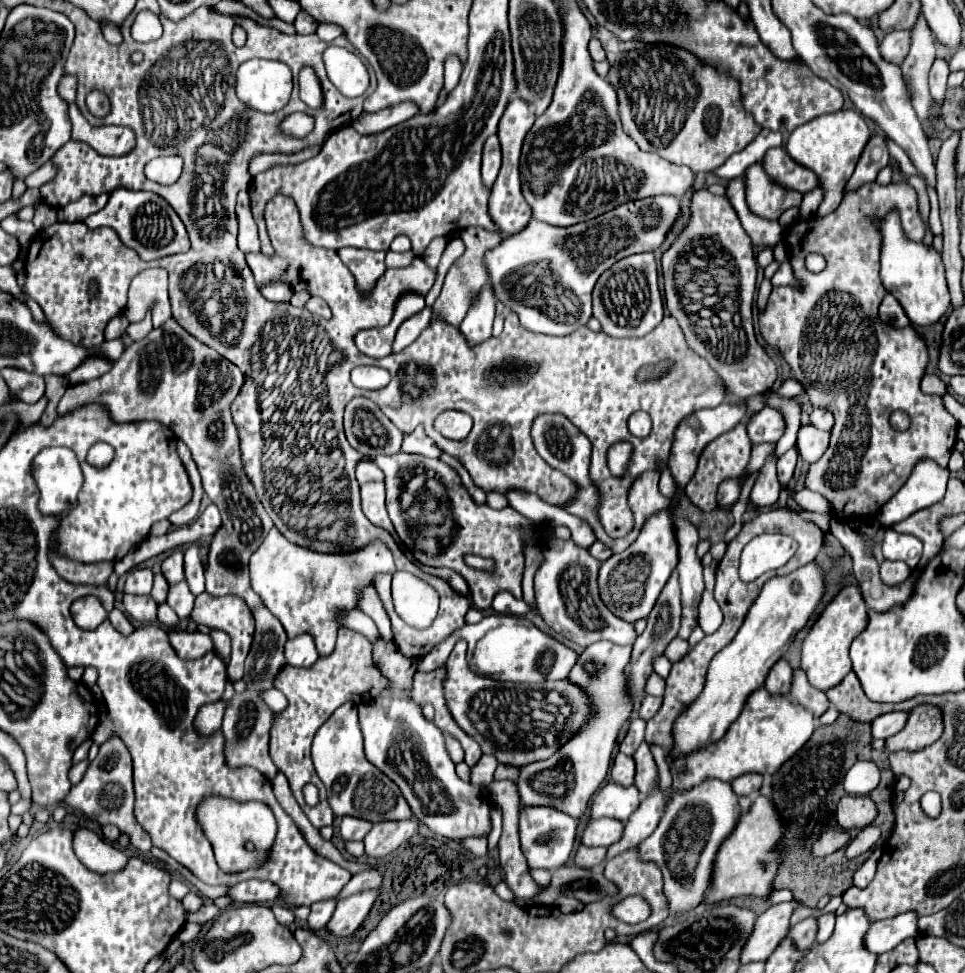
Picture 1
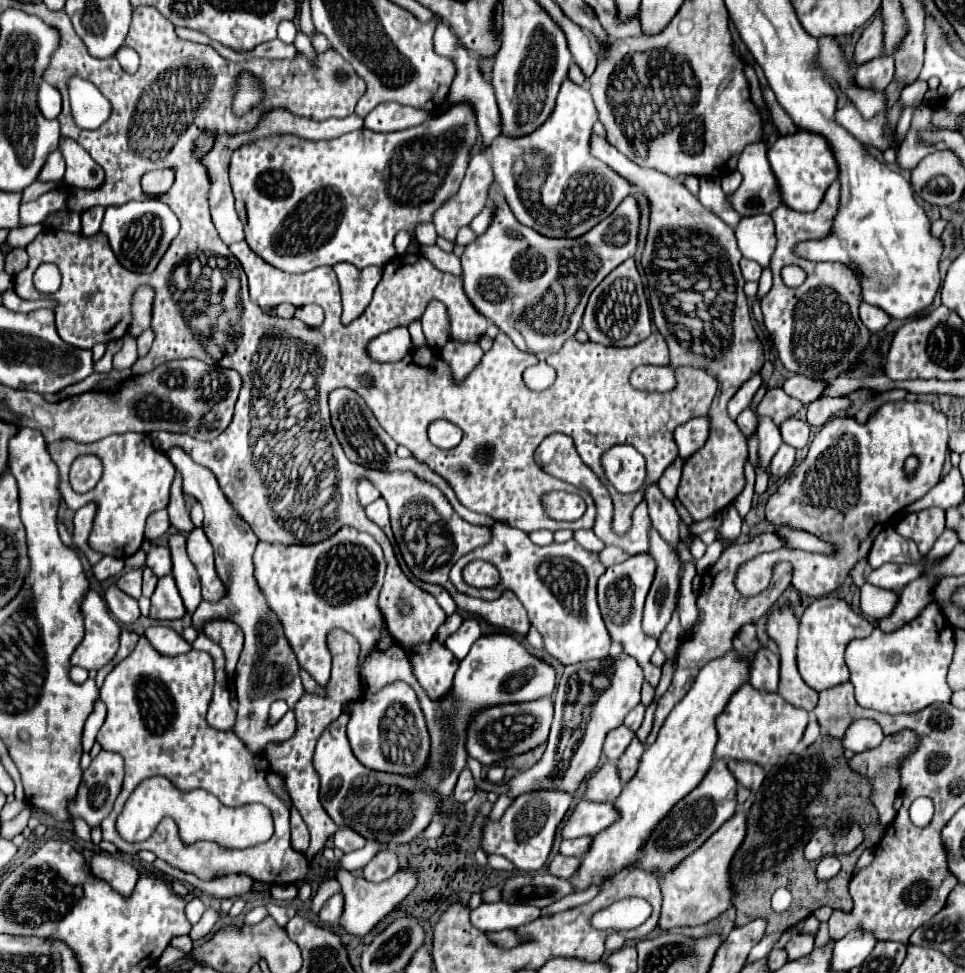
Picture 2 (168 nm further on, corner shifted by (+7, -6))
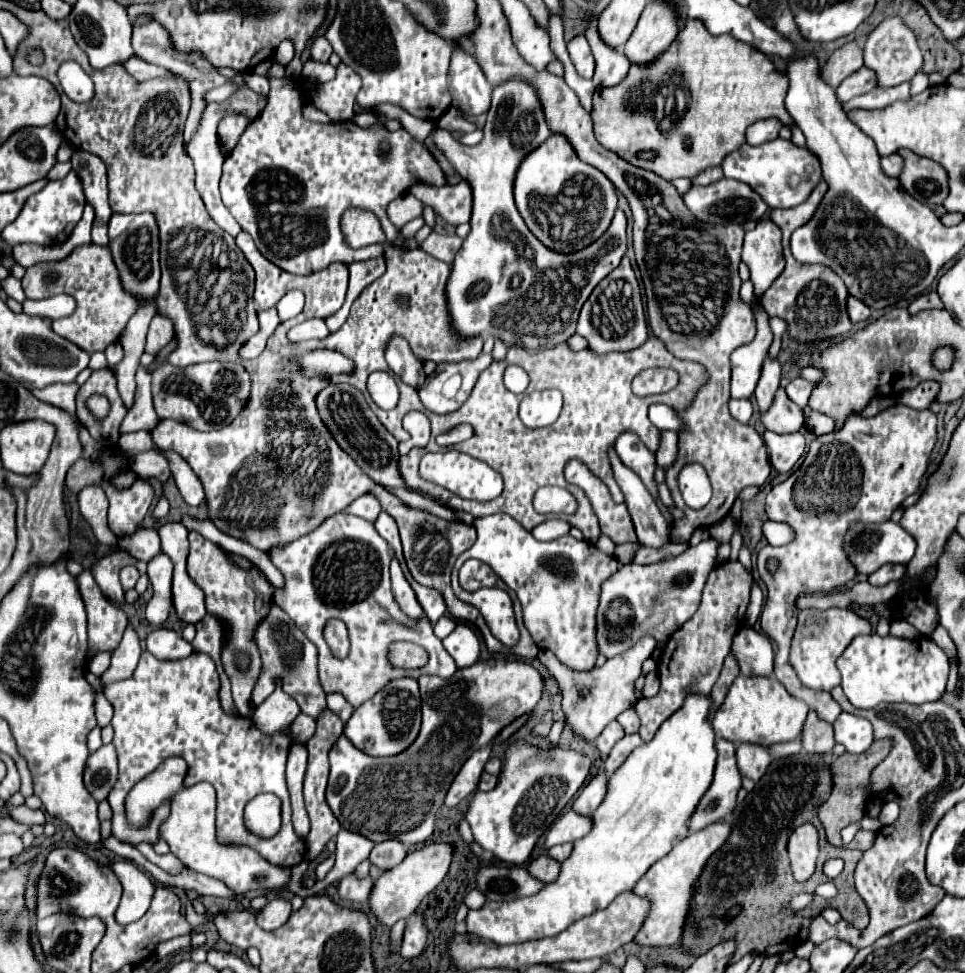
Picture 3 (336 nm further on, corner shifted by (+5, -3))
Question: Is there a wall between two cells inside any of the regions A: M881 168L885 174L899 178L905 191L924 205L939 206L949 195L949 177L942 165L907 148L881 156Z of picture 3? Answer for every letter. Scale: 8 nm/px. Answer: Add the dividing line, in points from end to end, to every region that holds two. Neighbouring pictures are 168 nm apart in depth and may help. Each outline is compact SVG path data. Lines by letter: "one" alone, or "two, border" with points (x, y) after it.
A: two, border (898, 153), (903, 157), (903, 167), (898, 177)

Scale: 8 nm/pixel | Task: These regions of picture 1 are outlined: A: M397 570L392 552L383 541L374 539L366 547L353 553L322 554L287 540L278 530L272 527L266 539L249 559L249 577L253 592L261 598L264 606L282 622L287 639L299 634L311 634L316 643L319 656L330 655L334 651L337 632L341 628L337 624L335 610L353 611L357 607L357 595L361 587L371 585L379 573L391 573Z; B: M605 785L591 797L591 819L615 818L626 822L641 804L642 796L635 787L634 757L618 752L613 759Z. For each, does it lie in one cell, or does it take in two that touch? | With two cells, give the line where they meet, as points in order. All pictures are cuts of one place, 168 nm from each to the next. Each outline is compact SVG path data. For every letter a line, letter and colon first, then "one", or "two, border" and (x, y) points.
A: one
B: two, border (609, 778), (622, 786), (633, 785)

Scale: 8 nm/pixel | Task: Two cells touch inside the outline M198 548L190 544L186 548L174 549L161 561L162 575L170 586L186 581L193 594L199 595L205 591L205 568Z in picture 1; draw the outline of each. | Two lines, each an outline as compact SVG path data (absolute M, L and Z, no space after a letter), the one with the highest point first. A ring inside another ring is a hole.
M190 544L183 551L185 581L190 591L195 595L205 591L205 568L202 566L198 548L198 546Z
M184 548L174 549L164 561L161 561L162 575L170 586L185 581L183 551Z

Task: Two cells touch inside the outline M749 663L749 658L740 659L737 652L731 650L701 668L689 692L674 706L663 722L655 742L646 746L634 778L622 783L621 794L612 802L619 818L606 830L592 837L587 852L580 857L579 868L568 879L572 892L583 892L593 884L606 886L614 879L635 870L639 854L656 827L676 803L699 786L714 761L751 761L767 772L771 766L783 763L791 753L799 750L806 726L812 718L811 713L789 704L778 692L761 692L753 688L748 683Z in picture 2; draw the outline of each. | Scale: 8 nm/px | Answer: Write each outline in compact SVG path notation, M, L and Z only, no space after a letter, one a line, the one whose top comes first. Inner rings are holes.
M731 650L701 668L689 692L663 722L655 742L646 746L634 778L622 783L621 794L612 802L619 818L606 830L592 837L587 852L580 857L579 868L568 879L572 892L583 892L593 884L606 886L614 879L635 870L639 854L656 827L676 803L699 786L716 761L716 716L723 712L732 694L748 682L749 663L749 658L740 659L737 652Z
M745 682L732 694L723 712L716 716L718 741L715 747L715 759L716 761L751 761L752 764L760 765L767 772L771 766L783 763L791 753L799 750L811 718L810 712L789 704L778 692L761 692Z

